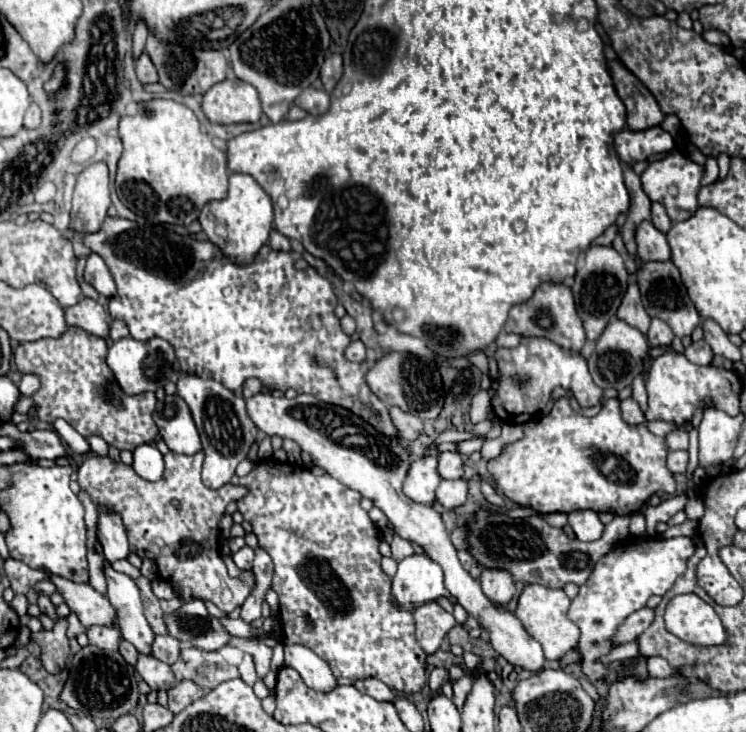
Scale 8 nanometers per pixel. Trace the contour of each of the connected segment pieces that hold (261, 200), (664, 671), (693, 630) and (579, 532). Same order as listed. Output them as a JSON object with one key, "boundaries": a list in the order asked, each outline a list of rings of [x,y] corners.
{"boundaries":[[[[230,173],[228,197],[222,201],[210,201],[200,215],[200,225],[208,241],[220,247],[220,251],[236,265],[248,265],[254,261],[260,247],[268,241],[272,223],[272,199],[250,175],[244,173]]],[[[648,657],[648,661],[646,661],[646,667],[648,667],[648,673],[650,673],[650,677],[668,677],[668,675],[672,675],[672,667],[670,667],[670,663],[664,659],[664,657]]],[[[676,595],[664,611],[664,623],[678,639],[696,647],[716,647],[728,643],[728,631],[716,611],[698,595]]],[[[590,509],[570,513],[568,525],[574,529],[574,533],[580,541],[596,541],[604,531],[604,525],[600,523],[598,513],[590,511]]]]}

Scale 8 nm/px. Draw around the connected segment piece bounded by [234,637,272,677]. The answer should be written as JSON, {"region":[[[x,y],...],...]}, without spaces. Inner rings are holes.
{"region":[[[234,637],[234,645],[238,645],[242,651],[246,651],[254,657],[258,677],[264,677],[268,673],[270,659],[272,659],[272,647],[268,647],[262,639],[250,641],[250,639],[240,639],[240,637]]]}

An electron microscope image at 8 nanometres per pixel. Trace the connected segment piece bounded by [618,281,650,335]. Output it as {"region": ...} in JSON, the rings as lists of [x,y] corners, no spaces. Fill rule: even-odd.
{"region":[[[632,281],[628,285],[628,291],[622,299],[622,305],[618,309],[618,317],[624,319],[626,323],[630,323],[632,327],[638,327],[644,335],[648,333],[650,327],[650,317],[642,305],[642,299],[640,299],[640,291],[638,291],[638,285]]]}

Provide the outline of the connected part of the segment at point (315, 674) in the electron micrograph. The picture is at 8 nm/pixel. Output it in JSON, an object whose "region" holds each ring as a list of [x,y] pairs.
{"region":[[[284,645],[286,665],[296,669],[304,683],[316,691],[332,691],[336,687],[336,679],[326,667],[326,663],[304,645]]]}

